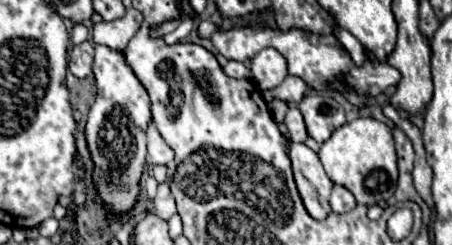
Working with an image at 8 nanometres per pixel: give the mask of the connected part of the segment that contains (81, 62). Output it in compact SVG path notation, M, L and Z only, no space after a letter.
M84 41L82 45L74 45L72 53L70 53L70 71L76 77L90 75L92 59L94 59L94 47L90 41Z

